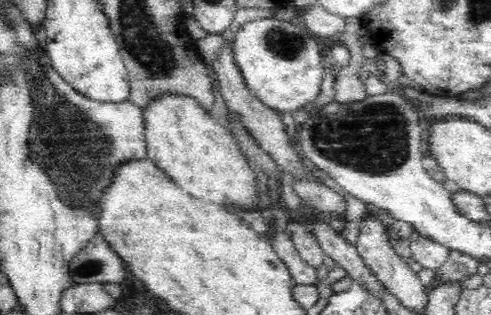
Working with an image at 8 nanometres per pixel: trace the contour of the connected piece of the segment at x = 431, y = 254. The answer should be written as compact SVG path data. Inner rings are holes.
M417 230L408 236L407 242L412 258L421 264L422 268L429 268L435 272L448 259L450 249L435 240L421 236Z

